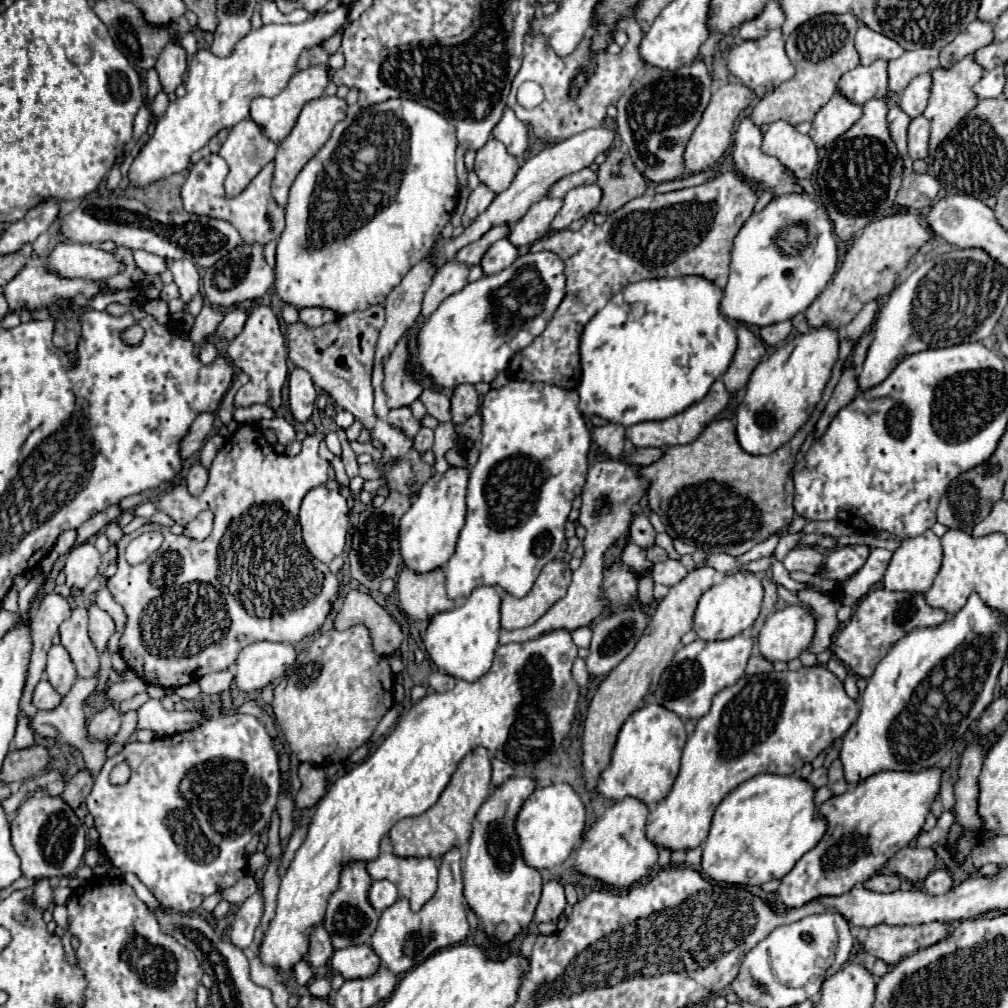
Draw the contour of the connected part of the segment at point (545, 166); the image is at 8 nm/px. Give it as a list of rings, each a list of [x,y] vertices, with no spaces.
[[[604,126],[602,128],[592,128],[592,130],[584,130],[584,132],[576,134],[576,136],[572,136],[568,140],[562,140],[562,142],[556,142],[552,146],[546,146],[536,156],[528,158],[524,162],[524,166],[518,170],[518,174],[514,176],[512,184],[504,192],[496,194],[496,200],[492,200],[492,208],[488,208],[488,212],[482,212],[460,236],[448,238],[448,240],[438,240],[438,244],[436,244],[436,264],[438,266],[446,264],[448,260],[452,260],[456,256],[456,252],[460,248],[464,248],[466,244],[478,240],[490,228],[494,228],[498,224],[508,224],[510,226],[510,224],[518,222],[520,216],[524,216],[524,212],[528,212],[528,208],[536,200],[542,200],[548,194],[548,188],[554,182],[558,182],[560,178],[564,178],[564,176],[568,176],[572,172],[578,172],[582,168],[588,168],[598,154],[602,154],[602,152],[606,152],[610,148],[612,140],[614,140],[614,132],[612,130],[608,130]]]

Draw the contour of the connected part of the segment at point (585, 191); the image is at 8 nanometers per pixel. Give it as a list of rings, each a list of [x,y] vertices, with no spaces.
[[[596,184],[572,188],[564,196],[564,206],[560,208],[556,218],[552,220],[552,230],[556,230],[556,232],[566,230],[570,226],[570,222],[596,212],[600,198],[602,198],[602,190]]]

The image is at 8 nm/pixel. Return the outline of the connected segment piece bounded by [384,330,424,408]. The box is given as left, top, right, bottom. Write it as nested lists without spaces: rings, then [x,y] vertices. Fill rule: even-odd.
[[[410,330],[396,344],[396,348],[390,354],[390,360],[384,366],[384,392],[390,408],[410,406],[424,390],[422,384],[416,382],[414,374],[408,370],[408,360],[410,360],[408,340],[410,340]]]

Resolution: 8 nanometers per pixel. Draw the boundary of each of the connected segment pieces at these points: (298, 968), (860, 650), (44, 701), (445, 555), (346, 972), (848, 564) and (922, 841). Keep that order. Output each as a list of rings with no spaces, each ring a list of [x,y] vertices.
[[[300,960],[293,969],[294,976],[296,976],[296,982],[300,986],[306,986],[310,982],[310,978],[314,976],[312,970],[310,970],[310,964],[306,960]]]
[[[874,588],[864,598],[860,598],[856,612],[842,626],[838,636],[834,638],[834,656],[848,666],[856,676],[868,678],[876,670],[878,662],[886,656],[892,642],[900,640],[900,636],[908,634],[918,626],[932,626],[946,620],[948,612],[940,608],[928,606],[924,594],[914,592],[892,592],[886,588]]]
[[[42,678],[36,688],[34,688],[34,696],[32,696],[32,704],[38,708],[38,710],[52,710],[60,704],[62,696],[52,688],[52,684],[48,684],[46,678]]]
[[[450,466],[446,472],[434,472],[416,494],[410,510],[400,520],[400,550],[404,564],[414,572],[430,572],[432,568],[446,566],[450,560],[458,534],[466,520],[466,486],[468,468]]]
[[[350,944],[348,948],[340,948],[332,956],[332,966],[346,980],[352,978],[368,978],[376,972],[380,958],[368,944]]]
[[[844,546],[834,550],[830,556],[826,556],[824,562],[824,576],[834,578],[838,584],[842,584],[848,576],[858,572],[866,558],[870,554],[868,546]]]
[[[944,812],[940,818],[938,818],[938,822],[936,822],[936,826],[930,830],[930,832],[922,832],[920,836],[918,836],[918,846],[936,846],[936,844],[940,844],[940,842],[944,842],[946,838],[948,838],[948,832],[950,832],[950,826],[954,824],[954,814],[952,812]]]

